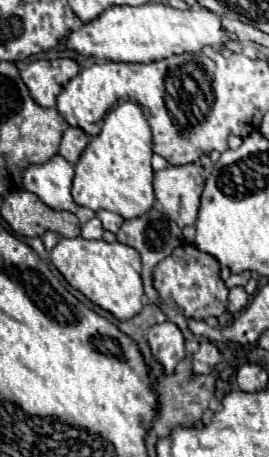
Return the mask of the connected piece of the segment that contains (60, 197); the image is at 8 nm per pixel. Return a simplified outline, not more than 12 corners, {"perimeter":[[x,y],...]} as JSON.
{"perimeter":[[60,155],[22,171],[22,187],[52,209],[76,211],[74,167]]}

